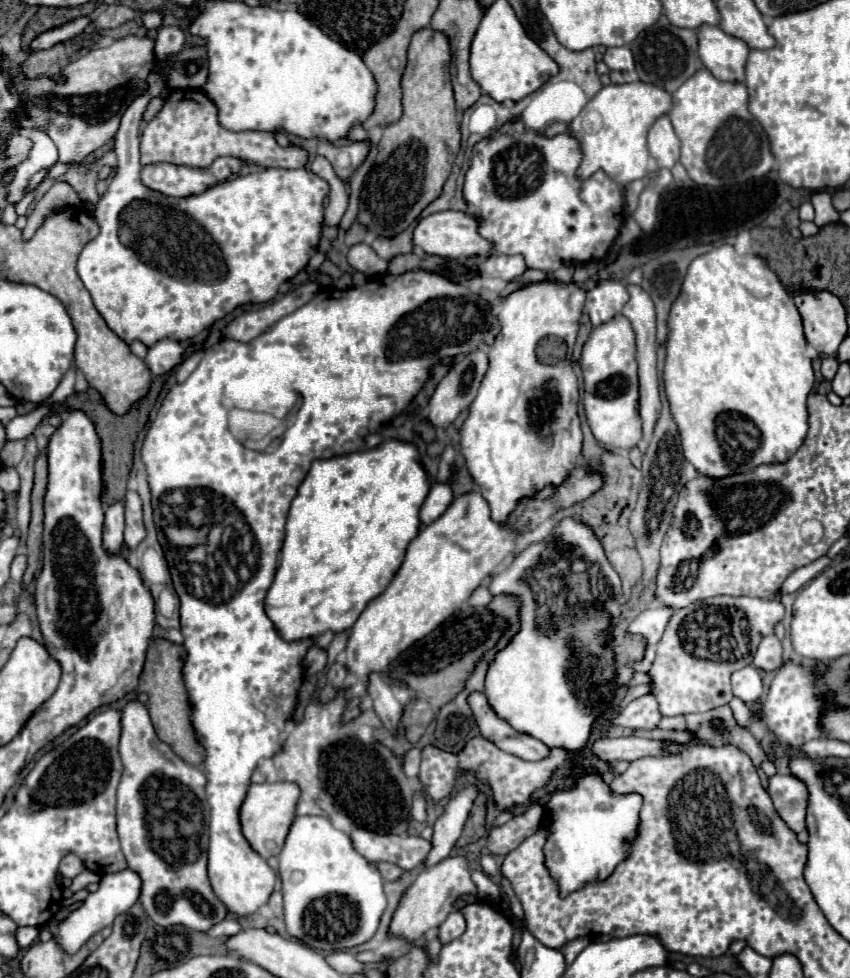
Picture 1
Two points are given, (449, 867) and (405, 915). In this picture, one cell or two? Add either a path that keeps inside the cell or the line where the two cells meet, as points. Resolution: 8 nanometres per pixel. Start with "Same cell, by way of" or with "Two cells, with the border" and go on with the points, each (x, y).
Same cell, by way of (429, 892)

